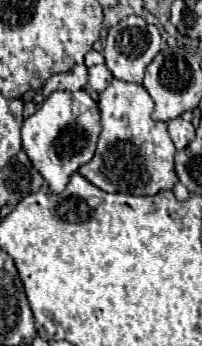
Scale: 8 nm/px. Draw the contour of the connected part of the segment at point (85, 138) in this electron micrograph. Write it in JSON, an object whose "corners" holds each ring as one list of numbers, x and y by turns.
{"corners":[[54,91,34,115,24,119,20,129,22,149,26,151,32,165,40,171,48,187,54,193,62,193,78,167,94,157,100,129,98,103,86,91]]}

